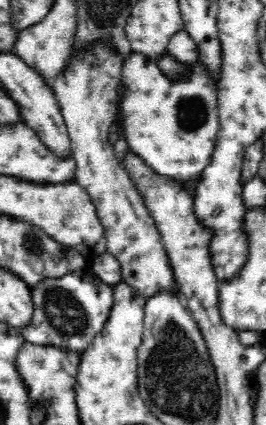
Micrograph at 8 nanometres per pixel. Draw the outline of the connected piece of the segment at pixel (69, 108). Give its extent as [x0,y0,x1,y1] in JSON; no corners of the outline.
[49,39,178,299]

